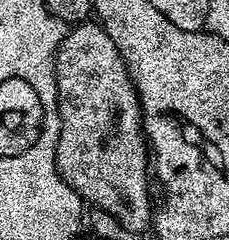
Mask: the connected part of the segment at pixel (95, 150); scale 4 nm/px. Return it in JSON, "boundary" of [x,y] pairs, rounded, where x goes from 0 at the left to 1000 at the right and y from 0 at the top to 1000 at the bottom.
{"boundary":[[[402,83],[319,104],[271,167],[245,221],[245,429],[262,471],[245,696],[279,758],[345,800],[371,846],[406,842],[524,925],[568,921],[590,892],[603,921],[651,921],[672,892],[672,825],[646,813],[655,629],[620,538],[611,408],[498,167],[480,167],[450,104]]]}

